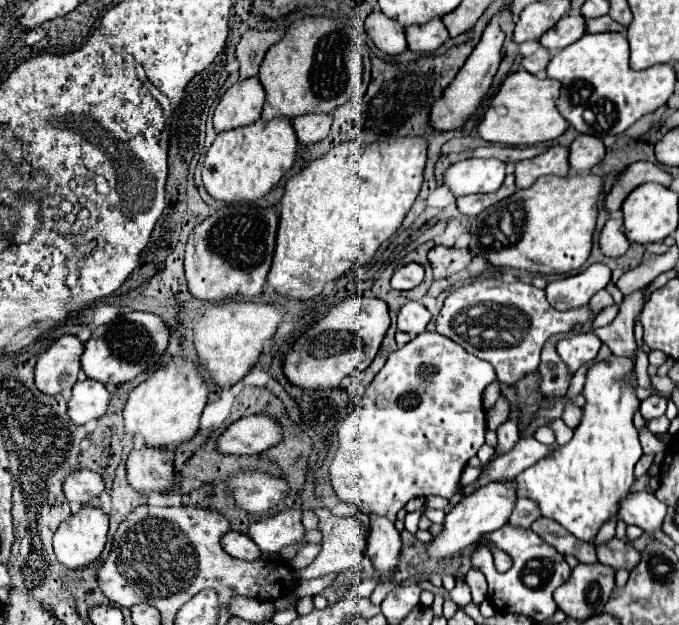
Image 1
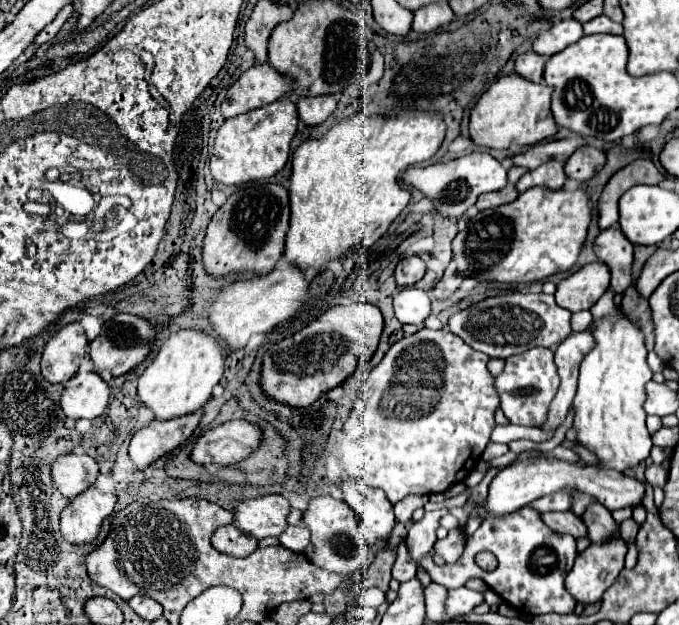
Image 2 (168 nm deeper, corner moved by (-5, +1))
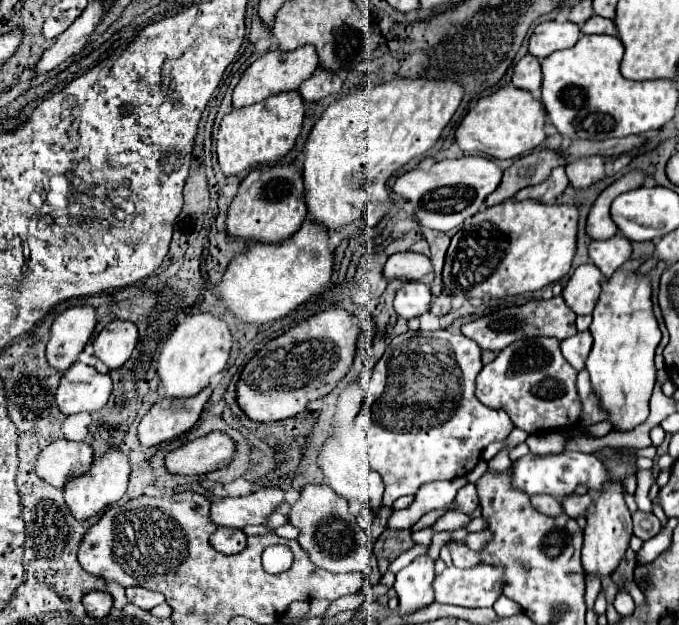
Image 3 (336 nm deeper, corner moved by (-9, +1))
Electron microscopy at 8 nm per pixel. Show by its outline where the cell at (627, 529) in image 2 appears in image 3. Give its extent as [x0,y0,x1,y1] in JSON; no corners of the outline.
[632,510,656,540]

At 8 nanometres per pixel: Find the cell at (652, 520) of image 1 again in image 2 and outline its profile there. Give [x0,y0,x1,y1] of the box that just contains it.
[482,458,644,514]

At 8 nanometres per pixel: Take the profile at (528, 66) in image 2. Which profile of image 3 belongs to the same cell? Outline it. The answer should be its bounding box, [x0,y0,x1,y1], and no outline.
[512,54,542,90]

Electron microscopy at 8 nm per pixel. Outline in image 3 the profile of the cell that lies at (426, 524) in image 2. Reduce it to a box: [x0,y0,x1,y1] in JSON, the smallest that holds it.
[432,512,470,534]

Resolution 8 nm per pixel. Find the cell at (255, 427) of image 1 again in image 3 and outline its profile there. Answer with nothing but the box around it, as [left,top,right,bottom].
[166,432,236,474]

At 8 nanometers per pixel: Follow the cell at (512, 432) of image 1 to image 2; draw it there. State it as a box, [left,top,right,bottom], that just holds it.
[494,348,560,426]

